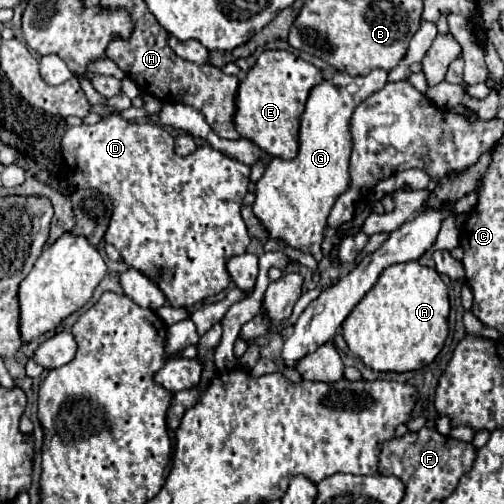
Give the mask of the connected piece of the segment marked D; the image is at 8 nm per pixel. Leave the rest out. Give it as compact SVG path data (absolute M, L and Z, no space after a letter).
M111 115L107 121L95 125L69 127L61 147L63 157L71 167L71 185L93 187L113 201L113 217L105 241L121 253L129 267L135 267L153 279L165 293L169 305L191 309L189 305L217 295L229 285L227 261L233 255L245 253L251 241L239 211L243 197L247 195L249 165L231 159L209 145L201 145L191 155L179 157L173 151L173 137L165 127L155 123L131 123L119 115Z

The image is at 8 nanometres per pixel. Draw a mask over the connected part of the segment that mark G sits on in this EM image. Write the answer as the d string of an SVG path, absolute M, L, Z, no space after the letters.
M375 69L369 75L363 77L351 77L345 71L335 71L331 79L321 81L315 85L307 97L305 111L301 115L299 123L299 153L291 161L283 159L271 159L269 165L265 167L263 177L257 181L257 191L255 191L255 203L253 203L253 213L261 219L263 227L269 231L271 239L283 239L295 249L301 249L305 253L315 255L317 262L323 259L321 255L321 241L327 225L327 215L333 209L333 203L337 197L349 187L349 155L351 155L351 131L349 131L349 119L355 111L355 107L365 101L369 95L375 91L383 89L387 83L387 71Z

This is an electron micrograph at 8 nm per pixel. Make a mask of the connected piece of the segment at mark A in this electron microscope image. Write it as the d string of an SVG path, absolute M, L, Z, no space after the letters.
M407 261L387 267L377 279L375 287L355 305L349 317L343 321L343 337L349 349L373 371L415 371L429 365L439 351L449 333L449 297L447 287L439 273L417 261Z

